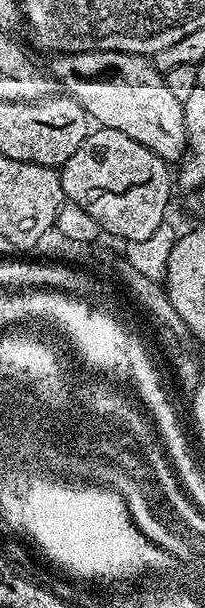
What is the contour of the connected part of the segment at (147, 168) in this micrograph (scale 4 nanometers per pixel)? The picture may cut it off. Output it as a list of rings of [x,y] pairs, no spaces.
[[[98,126],[90,130],[89,136],[71,153],[71,157],[60,167],[63,193],[68,202],[79,205],[79,209],[91,213],[95,221],[99,221],[102,232],[118,235],[126,244],[144,241],[151,237],[159,225],[166,222],[165,210],[169,207],[169,183],[171,187],[171,167],[164,159],[160,159],[151,149],[139,145],[139,141],[127,137],[127,133],[119,133],[119,129]]]

